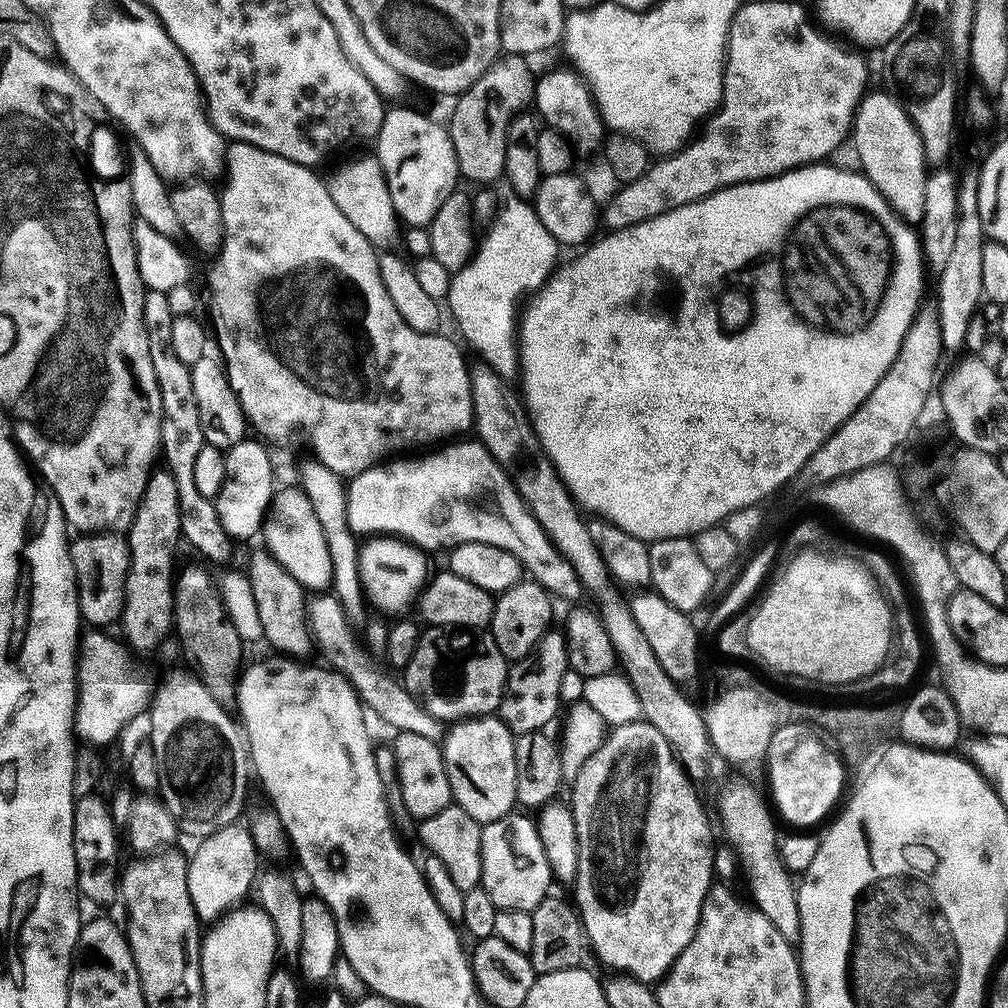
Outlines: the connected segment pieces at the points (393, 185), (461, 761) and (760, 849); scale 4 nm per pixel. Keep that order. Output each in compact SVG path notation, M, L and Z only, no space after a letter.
M392 106L385 111L380 132L374 141L374 156L380 161L397 217L405 225L423 228L432 223L442 202L457 191L460 167L449 129L433 120L431 115L424 113L423 116L412 108L400 107L404 106Z
M489 714L453 723L442 741L444 765L452 799L481 826L509 815L517 807L516 767L512 732L499 718Z
M748 784L726 785L720 792L720 824L724 827L725 838L732 843L731 851L738 861L738 868L748 879L748 888L752 891L751 903L766 914L770 922L774 922L782 938L796 942L800 939L800 915L796 901L798 888L780 860L776 824L772 821L774 812L769 801L765 800Z

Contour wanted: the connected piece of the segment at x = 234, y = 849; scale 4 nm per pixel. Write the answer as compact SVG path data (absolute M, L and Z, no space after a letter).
M239 823L226 826L214 834L203 837L196 848L196 853L191 853L188 861L188 885L190 886L190 898L194 902L194 910L201 921L210 922L223 915L232 905L239 903L244 895L253 891L258 880L256 872L256 856L258 849L251 831L247 827L240 828Z

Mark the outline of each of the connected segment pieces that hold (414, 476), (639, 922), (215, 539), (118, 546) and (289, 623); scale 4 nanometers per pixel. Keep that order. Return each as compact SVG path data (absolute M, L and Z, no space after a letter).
M460 442L444 446L449 448L441 447L439 450L429 451L424 454L429 456L424 456L421 460L400 458L395 462L384 462L375 468L367 468L366 471L351 477L347 485L347 496L348 522L353 532L391 534L423 550L440 548L443 544L452 546L457 542L486 542L490 546L502 546L502 550L510 550L510 554L514 554L514 558L518 558L523 564L525 573L535 583L548 589L549 593L557 594L556 592L562 591L563 588L579 589L580 580L577 579L574 570L552 545L548 535L538 526L538 522L516 493L508 473L484 449L483 444L456 443Z
M635 722L616 726L607 733L604 744L582 766L582 770L574 777L576 785L572 788L570 807L574 814L574 826L578 830L578 874L574 891L576 891L575 907L578 909L583 930L597 956L617 973L627 974L637 980L656 982L663 977L678 954L694 938L696 927L700 921L700 911L709 888L714 883L714 851L712 852L712 828L708 825L708 816L704 813L704 804L696 793L693 777L685 771L684 765L677 759L676 752L668 744L667 738L654 726L647 722Z
M145 291L144 305L142 306L142 318L146 326L146 342L150 342L150 362L154 362L154 378L158 378L158 394L162 394L162 430L160 431L160 446L162 460L166 463L166 471L174 478L174 486L178 488L178 506L180 507L180 532L183 539L189 542L201 552L208 560L224 560L232 552L234 542L225 534L220 519L216 513L213 501L202 498L202 493L194 483L194 465L198 454L204 445L202 434L202 421L198 418L198 402L194 399L194 382L192 381L192 369L178 354L174 354L173 327L176 315L170 310L167 292Z
M80 534L71 541L70 551L83 623L92 624L88 626L115 625L124 612L124 587L128 577L127 539L120 534Z
M266 550L256 552L249 558L246 575L253 588L263 639L269 640L278 651L285 652L288 655L285 657L288 658L308 656L314 652L314 639L308 625L308 609L306 599L304 600L306 590L293 576L288 575Z

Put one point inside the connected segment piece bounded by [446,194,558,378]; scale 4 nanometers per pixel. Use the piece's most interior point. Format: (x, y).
(518, 253)

